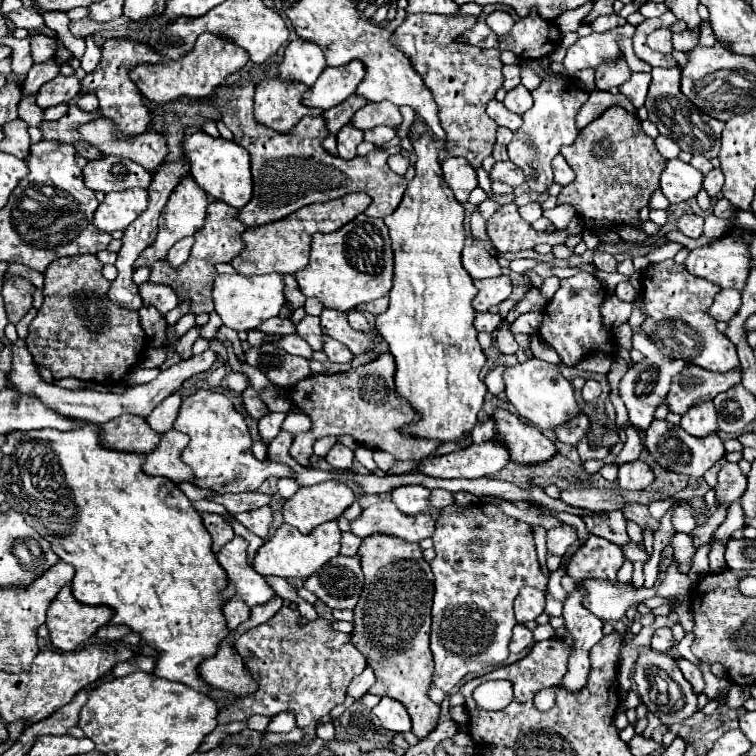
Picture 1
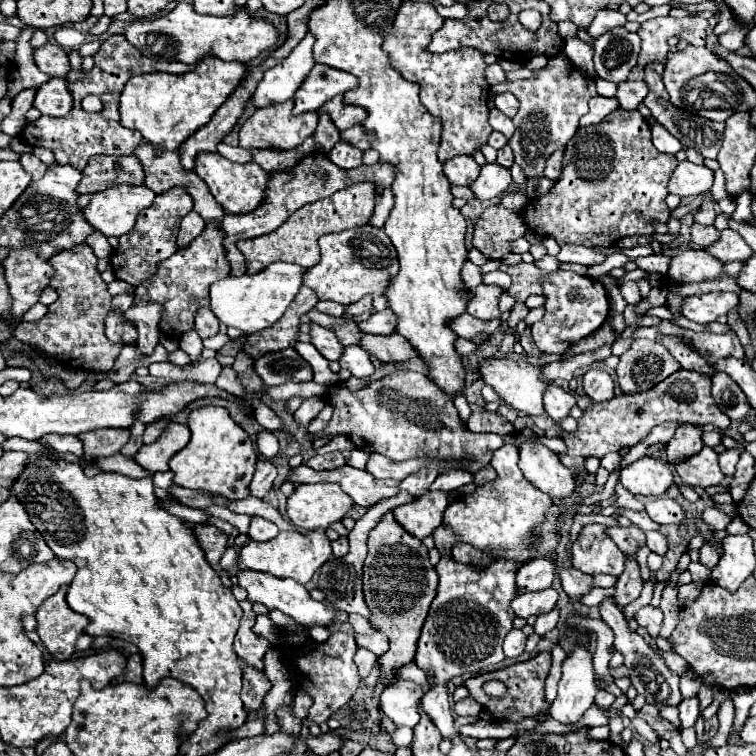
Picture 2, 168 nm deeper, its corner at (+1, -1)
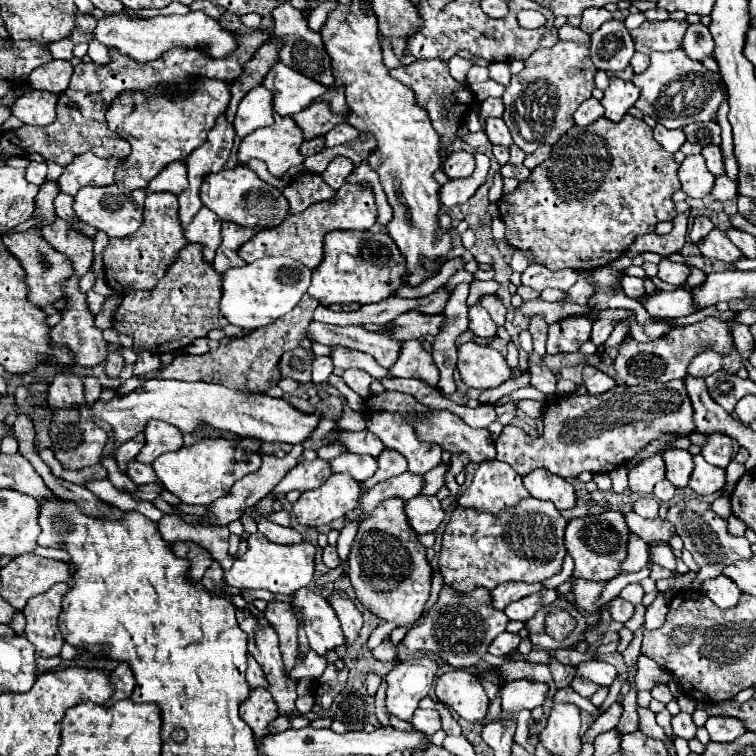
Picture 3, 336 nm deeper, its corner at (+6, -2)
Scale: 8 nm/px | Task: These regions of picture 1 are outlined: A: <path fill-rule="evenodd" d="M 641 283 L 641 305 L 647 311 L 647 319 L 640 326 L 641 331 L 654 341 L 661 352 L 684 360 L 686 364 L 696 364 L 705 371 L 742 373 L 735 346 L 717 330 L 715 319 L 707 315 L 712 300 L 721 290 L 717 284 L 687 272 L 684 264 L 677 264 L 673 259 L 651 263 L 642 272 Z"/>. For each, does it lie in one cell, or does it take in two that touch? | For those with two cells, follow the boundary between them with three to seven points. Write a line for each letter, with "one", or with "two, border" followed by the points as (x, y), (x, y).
A: one

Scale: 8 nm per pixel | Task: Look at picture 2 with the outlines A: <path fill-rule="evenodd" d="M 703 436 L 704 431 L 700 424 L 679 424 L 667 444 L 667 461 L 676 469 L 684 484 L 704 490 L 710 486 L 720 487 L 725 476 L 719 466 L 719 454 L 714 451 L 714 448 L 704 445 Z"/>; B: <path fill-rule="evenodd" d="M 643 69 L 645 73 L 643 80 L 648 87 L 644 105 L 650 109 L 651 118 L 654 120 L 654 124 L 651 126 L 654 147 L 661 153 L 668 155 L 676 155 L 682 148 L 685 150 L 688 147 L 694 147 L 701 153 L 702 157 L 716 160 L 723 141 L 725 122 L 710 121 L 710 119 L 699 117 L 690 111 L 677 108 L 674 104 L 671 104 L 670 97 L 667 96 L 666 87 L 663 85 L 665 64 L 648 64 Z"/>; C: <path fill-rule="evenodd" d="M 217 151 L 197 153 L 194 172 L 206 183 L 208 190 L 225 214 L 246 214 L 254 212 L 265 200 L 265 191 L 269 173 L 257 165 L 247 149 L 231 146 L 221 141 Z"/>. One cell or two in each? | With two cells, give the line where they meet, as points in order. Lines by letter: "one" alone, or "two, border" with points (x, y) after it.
A: two, border (705, 446), (693, 455), (680, 459), (672, 465)
B: two, border (654, 122), (664, 126), (677, 138), (683, 147)
C: two, border (216, 151), (236, 162), (252, 161)

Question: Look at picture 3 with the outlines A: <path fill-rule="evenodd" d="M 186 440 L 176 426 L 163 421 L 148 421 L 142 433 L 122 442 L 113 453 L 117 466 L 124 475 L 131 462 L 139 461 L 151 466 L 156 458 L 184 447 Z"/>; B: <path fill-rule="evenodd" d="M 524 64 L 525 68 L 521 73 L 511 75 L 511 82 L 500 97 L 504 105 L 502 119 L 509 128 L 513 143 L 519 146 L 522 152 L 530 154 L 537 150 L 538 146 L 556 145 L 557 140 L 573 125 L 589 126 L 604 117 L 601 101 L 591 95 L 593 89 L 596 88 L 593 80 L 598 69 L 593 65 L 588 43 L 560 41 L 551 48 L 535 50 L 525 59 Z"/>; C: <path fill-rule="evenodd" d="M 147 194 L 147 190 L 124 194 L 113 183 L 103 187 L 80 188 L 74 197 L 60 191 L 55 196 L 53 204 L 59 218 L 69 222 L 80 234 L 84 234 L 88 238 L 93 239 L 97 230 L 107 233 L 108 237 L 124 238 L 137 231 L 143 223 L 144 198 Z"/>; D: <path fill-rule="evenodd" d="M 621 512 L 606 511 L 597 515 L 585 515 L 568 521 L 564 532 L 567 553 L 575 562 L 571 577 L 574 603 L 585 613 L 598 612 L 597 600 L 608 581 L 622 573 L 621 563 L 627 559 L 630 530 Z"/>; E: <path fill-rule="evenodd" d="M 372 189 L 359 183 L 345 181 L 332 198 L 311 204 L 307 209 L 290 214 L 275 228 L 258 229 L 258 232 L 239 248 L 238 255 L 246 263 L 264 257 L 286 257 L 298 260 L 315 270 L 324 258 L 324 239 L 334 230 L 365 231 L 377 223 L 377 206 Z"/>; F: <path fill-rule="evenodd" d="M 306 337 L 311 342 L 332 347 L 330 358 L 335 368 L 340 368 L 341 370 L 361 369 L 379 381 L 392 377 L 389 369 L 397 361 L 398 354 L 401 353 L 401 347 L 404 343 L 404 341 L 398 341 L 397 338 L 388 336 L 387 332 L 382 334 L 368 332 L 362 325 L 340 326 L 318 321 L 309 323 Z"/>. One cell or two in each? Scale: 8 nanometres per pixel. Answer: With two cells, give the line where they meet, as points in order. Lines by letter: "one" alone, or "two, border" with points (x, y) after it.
A: two, border (141, 433), (144, 435), (144, 443), (136, 455), (136, 460)
B: two, border (591, 97), (572, 114), (572, 120), (575, 124)
C: two, border (74, 197), (71, 204), (74, 213), (87, 224), (97, 229)
D: two, border (573, 576), (575, 575), (586, 580), (603, 581), (605, 583)
E: one
F: two, border (332, 347), (342, 345), (364, 351), (381, 366), (388, 369)

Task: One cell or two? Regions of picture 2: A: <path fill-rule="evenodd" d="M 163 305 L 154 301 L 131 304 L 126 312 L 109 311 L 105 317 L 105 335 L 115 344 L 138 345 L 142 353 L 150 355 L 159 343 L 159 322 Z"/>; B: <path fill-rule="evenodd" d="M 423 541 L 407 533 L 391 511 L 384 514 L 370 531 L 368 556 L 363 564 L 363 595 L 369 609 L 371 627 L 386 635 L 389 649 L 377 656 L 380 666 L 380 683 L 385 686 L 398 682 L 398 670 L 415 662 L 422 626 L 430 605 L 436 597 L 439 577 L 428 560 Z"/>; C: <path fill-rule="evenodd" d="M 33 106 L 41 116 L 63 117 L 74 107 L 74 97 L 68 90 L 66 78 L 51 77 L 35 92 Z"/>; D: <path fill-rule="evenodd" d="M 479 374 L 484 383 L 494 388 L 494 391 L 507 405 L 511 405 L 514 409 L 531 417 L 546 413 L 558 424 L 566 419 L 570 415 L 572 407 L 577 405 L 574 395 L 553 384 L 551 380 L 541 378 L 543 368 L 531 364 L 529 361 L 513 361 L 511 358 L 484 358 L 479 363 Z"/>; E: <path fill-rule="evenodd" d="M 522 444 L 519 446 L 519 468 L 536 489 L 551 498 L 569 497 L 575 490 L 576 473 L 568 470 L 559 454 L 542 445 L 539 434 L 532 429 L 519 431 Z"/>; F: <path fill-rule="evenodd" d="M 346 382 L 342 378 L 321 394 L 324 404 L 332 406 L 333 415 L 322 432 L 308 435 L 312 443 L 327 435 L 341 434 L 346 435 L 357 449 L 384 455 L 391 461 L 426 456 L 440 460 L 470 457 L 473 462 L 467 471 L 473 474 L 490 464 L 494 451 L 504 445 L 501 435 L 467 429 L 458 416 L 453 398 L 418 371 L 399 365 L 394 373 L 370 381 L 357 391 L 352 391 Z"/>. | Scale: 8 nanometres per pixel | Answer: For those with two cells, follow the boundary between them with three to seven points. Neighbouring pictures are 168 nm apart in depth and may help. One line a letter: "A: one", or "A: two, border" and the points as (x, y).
A: two, border (124, 312), (123, 315), (134, 323), (134, 327), (137, 330), (136, 341)
B: one
C: one
D: two, border (552, 383), (543, 392), (543, 407), (546, 412)
E: one
F: one

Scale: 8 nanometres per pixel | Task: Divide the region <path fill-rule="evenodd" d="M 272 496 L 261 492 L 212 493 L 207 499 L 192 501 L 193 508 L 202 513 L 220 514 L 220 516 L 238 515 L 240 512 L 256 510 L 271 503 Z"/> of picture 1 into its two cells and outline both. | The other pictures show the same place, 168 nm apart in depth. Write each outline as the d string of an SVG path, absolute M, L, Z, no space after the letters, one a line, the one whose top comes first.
M255 491L246 493L212 493L207 496L207 499L224 506L230 515L238 515L240 512L248 512L248 510L256 510L263 506L268 506L271 503L272 496Z
M203 499L203 500L197 500L192 501L193 508L199 512L199 514L202 513L209 513L209 514L220 514L220 516L229 516L230 514L225 510L224 506L221 506L221 504L217 504L216 502L213 502L213 500L209 499Z

